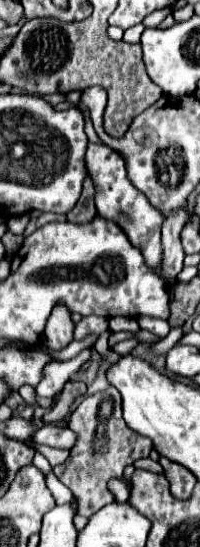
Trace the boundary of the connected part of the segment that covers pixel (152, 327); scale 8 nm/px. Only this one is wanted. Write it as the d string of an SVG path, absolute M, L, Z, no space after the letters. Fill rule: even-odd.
M141 317L139 319L139 327L151 331L157 337L165 337L169 333L169 329L171 329L169 321L165 321L165 319L151 319L151 317Z

